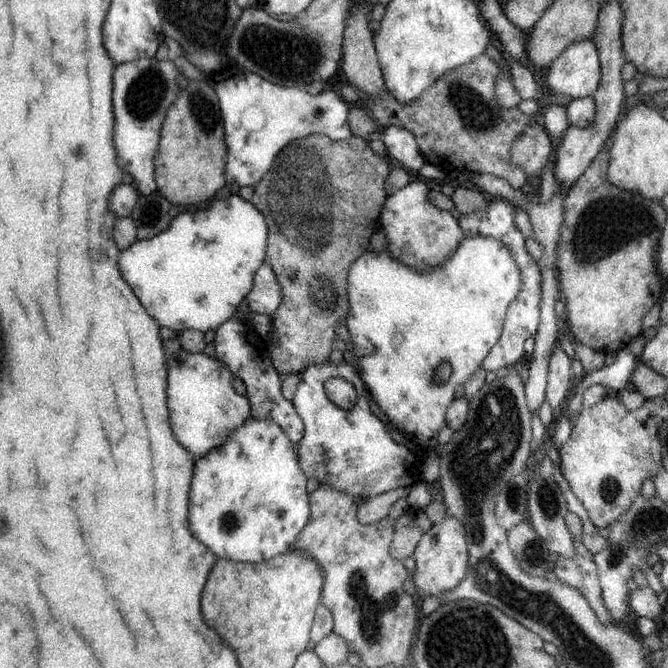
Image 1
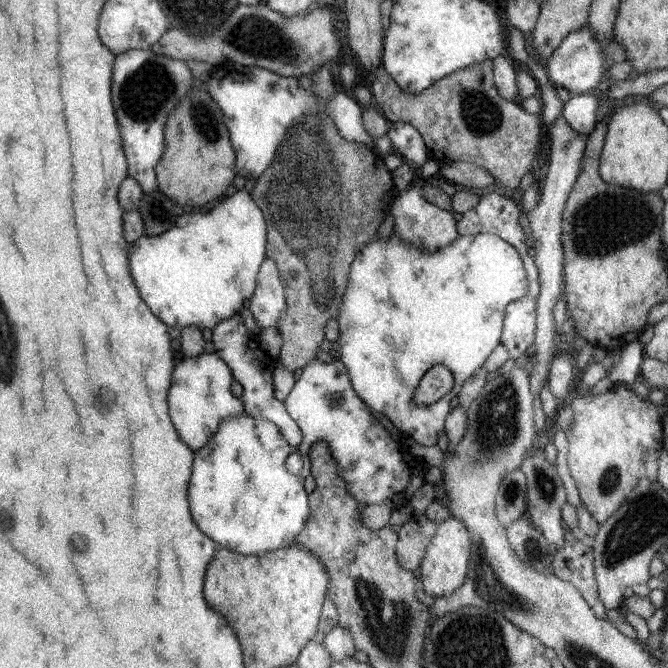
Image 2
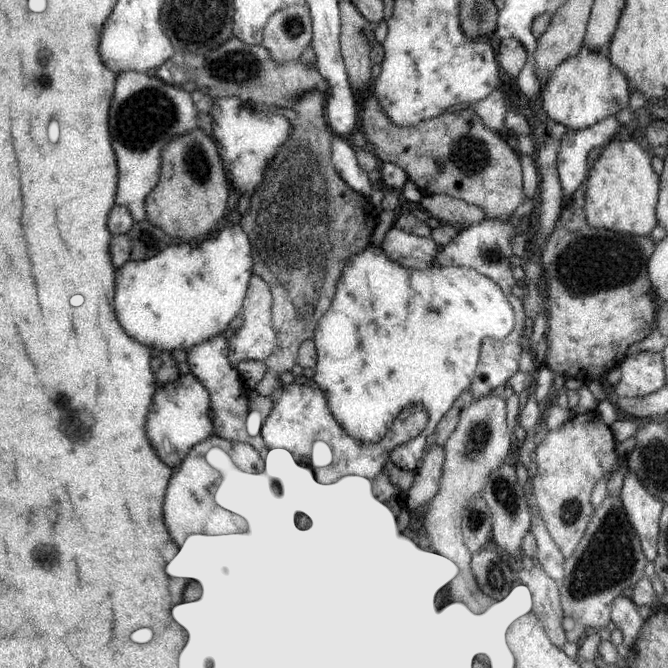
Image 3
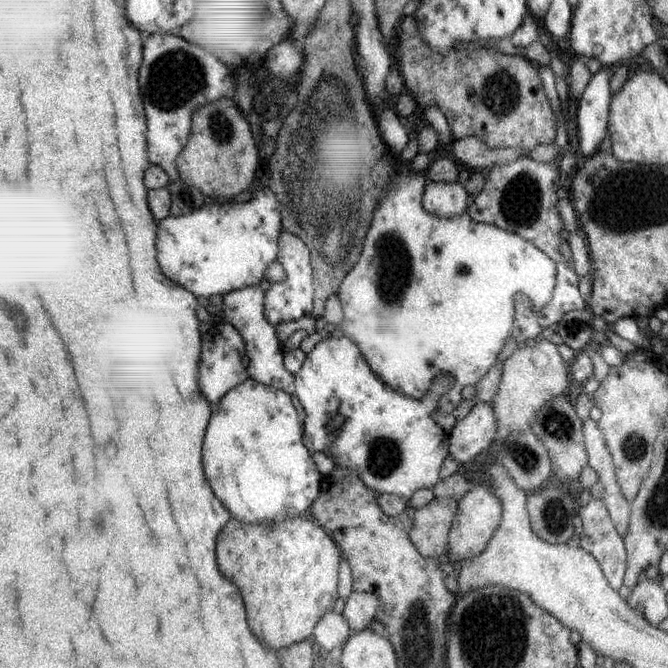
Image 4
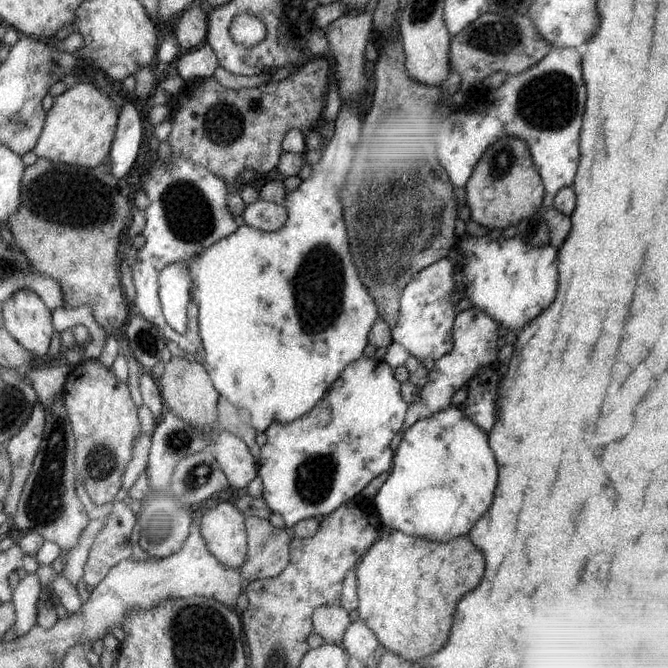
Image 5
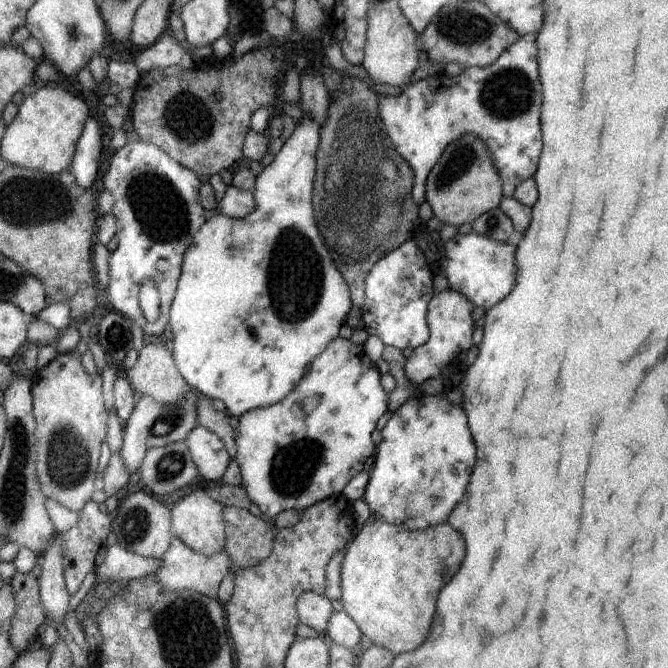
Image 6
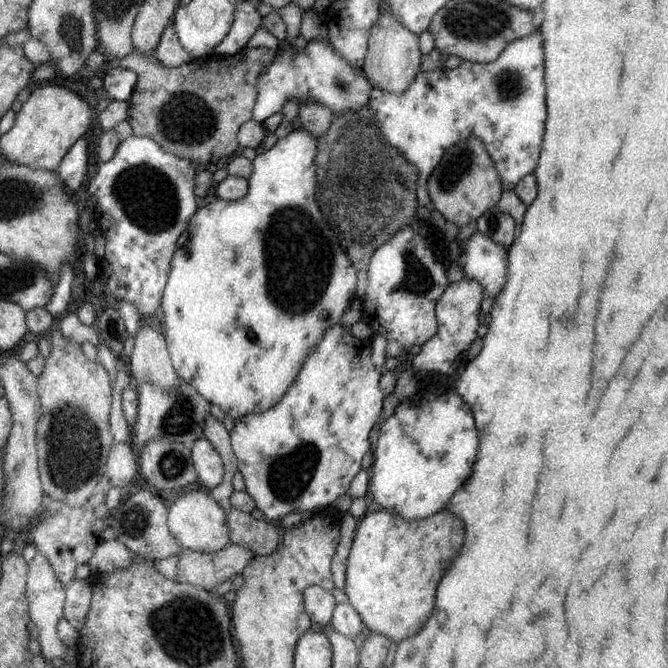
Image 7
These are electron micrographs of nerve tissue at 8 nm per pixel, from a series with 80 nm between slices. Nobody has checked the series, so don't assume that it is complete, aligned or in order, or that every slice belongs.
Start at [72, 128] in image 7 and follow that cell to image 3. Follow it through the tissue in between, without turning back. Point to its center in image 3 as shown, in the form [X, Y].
[620, 194]

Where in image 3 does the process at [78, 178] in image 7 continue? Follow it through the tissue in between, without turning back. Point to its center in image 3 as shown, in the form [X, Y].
[574, 148]

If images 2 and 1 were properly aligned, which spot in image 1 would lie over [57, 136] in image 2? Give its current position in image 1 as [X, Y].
[62, 140]

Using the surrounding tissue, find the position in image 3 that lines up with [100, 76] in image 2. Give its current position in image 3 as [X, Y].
[94, 98]

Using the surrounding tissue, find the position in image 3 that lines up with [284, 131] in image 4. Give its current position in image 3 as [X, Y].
[258, 180]

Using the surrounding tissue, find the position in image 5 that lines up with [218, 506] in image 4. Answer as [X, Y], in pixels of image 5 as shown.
[481, 534]

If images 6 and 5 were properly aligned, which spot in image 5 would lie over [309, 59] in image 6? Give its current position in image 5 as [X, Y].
[348, 74]

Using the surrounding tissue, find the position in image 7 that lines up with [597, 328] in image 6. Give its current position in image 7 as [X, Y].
[600, 328]

